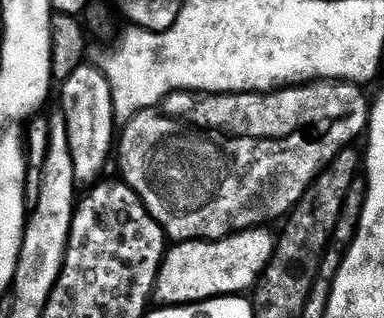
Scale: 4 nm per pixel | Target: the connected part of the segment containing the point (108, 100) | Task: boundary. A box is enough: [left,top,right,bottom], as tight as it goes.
[59,62,117,186]

